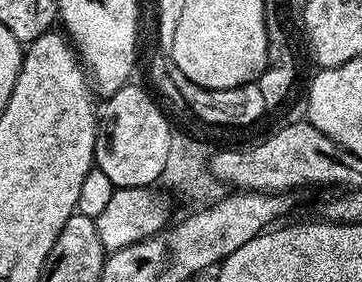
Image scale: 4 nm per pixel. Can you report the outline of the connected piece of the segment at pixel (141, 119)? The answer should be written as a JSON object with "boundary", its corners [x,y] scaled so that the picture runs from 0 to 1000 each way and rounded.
{"boundary":[[[373,291],[340,298],[309,340],[282,358],[268,397],[260,592],[276,596],[320,667],[417,667],[425,638],[439,638],[456,603],[478,440],[459,401],[439,383],[431,344],[403,309],[398,312],[381,312]]]}

